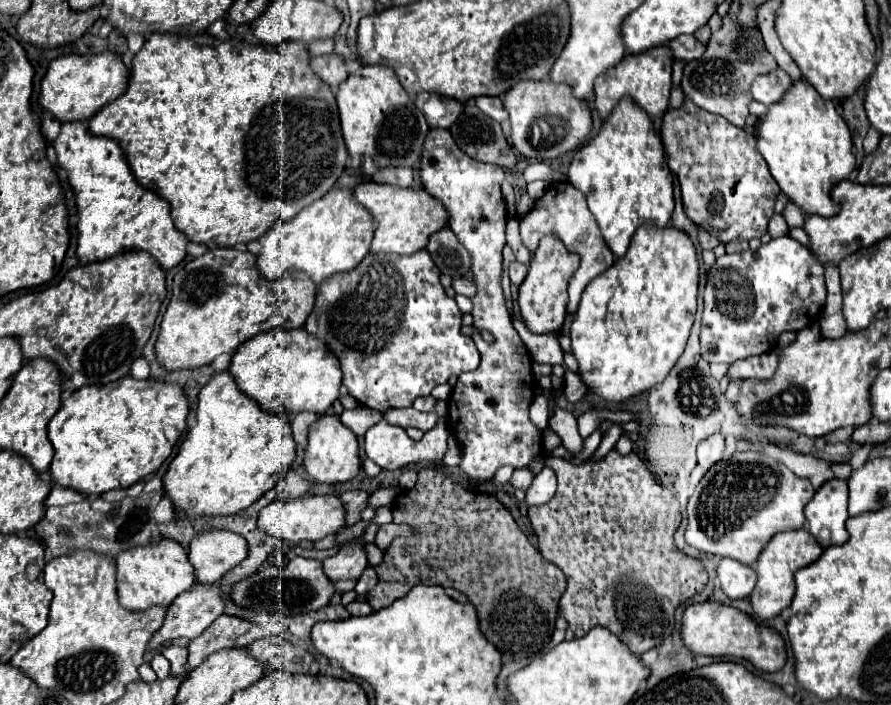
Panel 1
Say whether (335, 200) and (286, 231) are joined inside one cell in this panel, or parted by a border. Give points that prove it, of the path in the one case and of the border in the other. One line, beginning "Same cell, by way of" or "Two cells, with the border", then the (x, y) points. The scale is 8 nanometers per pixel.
Same cell, by way of (316, 221), (299, 224)

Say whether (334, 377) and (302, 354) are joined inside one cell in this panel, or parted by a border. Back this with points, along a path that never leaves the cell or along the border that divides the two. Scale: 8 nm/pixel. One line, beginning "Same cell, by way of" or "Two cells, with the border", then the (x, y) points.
Same cell, by way of (312, 364)

